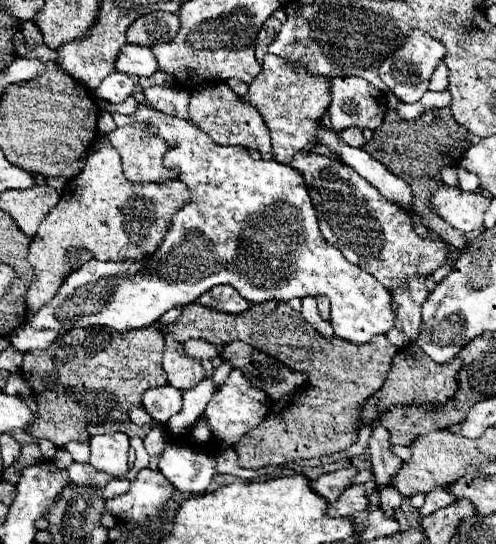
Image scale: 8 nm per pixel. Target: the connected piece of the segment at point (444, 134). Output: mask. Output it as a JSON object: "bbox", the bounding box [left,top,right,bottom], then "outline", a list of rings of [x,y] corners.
{"bbox":[362,93,480,249],"outline":[[[388,93],[386,97],[388,97],[386,117],[384,117],[382,125],[378,129],[374,129],[372,141],[368,141],[362,149],[366,153],[370,153],[376,161],[380,161],[390,173],[402,177],[414,189],[414,205],[416,205],[418,215],[422,217],[422,221],[426,225],[430,225],[430,229],[434,233],[438,233],[446,241],[446,245],[452,245],[456,249],[466,249],[470,243],[470,237],[466,233],[446,225],[446,221],[442,221],[442,217],[438,217],[438,213],[434,213],[430,209],[430,193],[434,189],[438,189],[438,185],[442,183],[440,169],[458,165],[462,161],[464,151],[468,147],[480,143],[480,137],[474,137],[472,133],[466,131],[466,127],[458,125],[454,121],[450,109],[442,109],[438,117],[434,113],[426,111],[426,113],[422,113],[422,117],[418,117],[414,121],[404,121],[396,113],[396,107],[402,101],[398,101],[398,97],[394,97],[394,93]]]}

